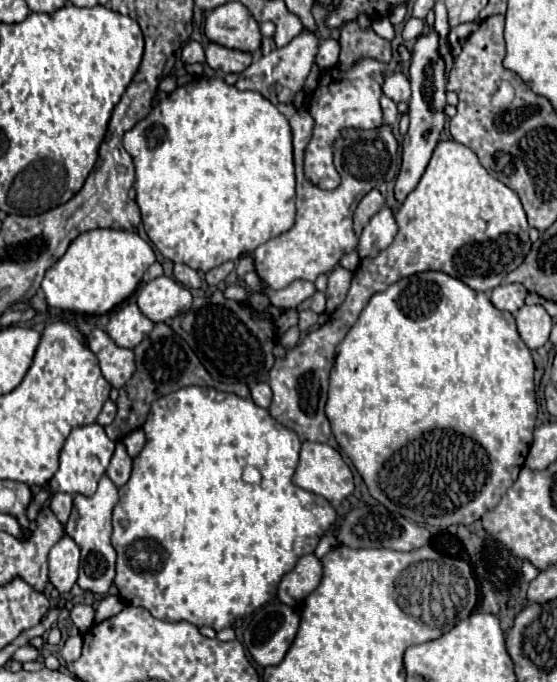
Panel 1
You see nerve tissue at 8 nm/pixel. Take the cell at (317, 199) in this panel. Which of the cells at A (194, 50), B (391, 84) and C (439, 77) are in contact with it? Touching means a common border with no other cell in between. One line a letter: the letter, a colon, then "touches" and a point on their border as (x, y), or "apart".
A: apart
B: touches (389, 97)
C: touches (398, 171)

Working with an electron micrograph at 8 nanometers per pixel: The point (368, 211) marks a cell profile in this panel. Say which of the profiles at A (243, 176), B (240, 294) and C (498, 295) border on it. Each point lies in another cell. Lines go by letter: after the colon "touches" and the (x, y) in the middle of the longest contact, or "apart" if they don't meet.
A: apart
B: apart
C: apart

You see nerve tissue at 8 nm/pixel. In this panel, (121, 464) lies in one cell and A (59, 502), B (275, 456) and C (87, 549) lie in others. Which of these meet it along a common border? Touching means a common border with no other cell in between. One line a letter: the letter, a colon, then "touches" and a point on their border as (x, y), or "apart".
A: apart
B: touches (130, 474)
C: touches (111, 480)

